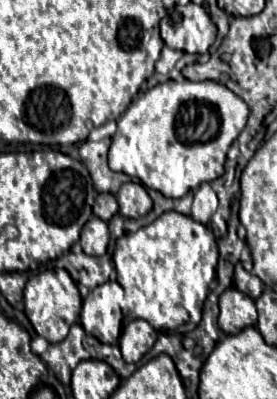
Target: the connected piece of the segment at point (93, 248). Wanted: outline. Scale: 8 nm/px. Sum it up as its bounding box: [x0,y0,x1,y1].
[79,219,108,255]

